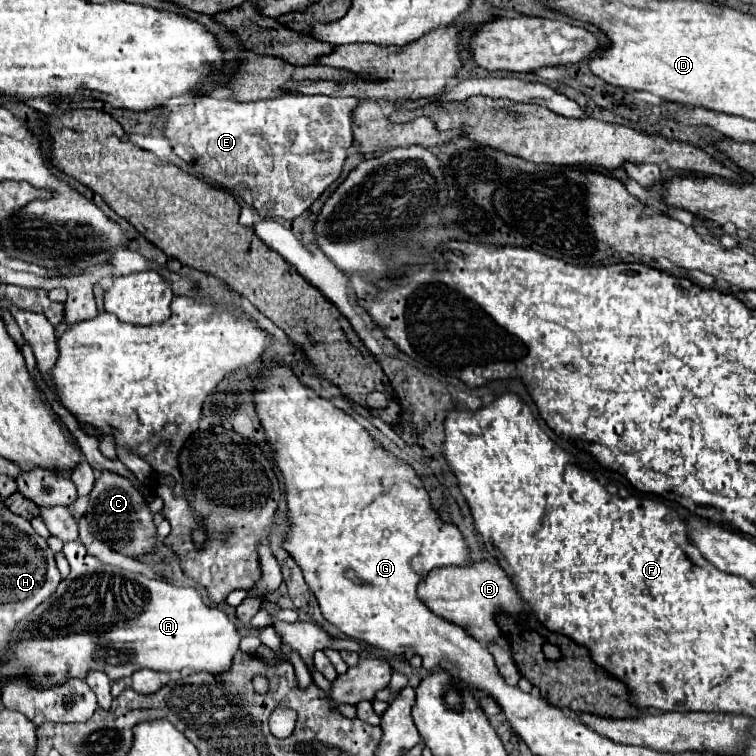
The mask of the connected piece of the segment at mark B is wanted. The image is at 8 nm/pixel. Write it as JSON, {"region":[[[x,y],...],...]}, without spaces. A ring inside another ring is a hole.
{"region":[[[474,562],[468,566],[440,566],[418,584],[418,598],[440,618],[446,618],[452,624],[464,628],[472,638],[482,644],[488,644],[500,636],[500,628],[496,626],[494,612],[504,610],[514,616],[522,616],[528,612],[528,606],[518,596],[512,580],[506,572],[492,562]]]}

